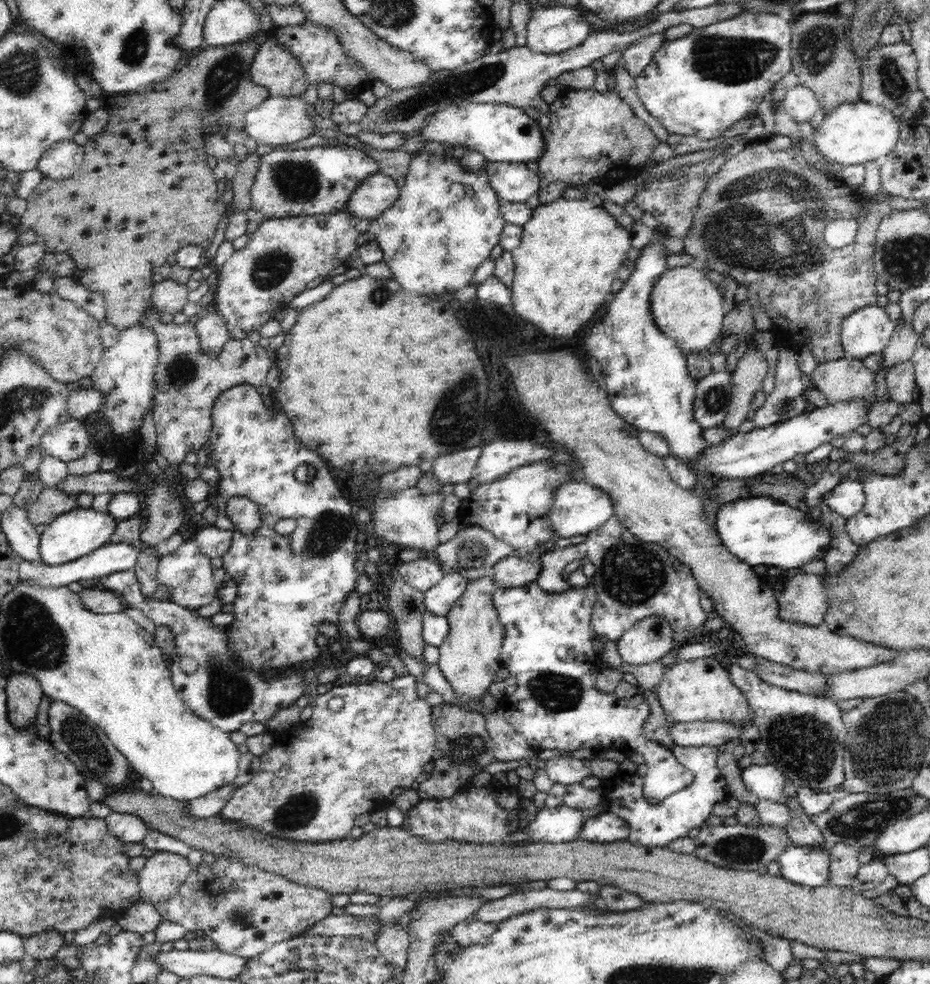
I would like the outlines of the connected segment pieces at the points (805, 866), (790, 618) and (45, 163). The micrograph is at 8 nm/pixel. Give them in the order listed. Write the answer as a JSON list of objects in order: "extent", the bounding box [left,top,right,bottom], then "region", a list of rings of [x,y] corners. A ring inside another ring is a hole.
[{"extent":[780,844,829,888],"region":[[[828,844],[788,845],[780,855],[780,877],[808,888],[829,884]]]},{"extent":[777,572,826,626],"region":[[[802,572],[791,573],[781,591],[777,591],[778,617],[788,622],[802,623],[804,626],[822,625],[823,613],[826,612],[826,587],[822,586],[822,575]]]},{"extent":[36,140,84,179],"region":[[[61,140],[42,153],[36,170],[43,178],[70,179],[81,168],[84,155],[82,145],[73,140]]]}]

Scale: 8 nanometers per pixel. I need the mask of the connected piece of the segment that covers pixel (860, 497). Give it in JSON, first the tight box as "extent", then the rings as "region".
{"extent":[821,477,865,519],"region":[[[847,477],[842,479],[832,491],[821,496],[821,502],[825,502],[828,508],[845,519],[858,514],[862,510],[865,500],[862,483]]]}

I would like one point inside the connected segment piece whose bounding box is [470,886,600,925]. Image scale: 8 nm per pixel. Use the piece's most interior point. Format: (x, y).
(491, 912)

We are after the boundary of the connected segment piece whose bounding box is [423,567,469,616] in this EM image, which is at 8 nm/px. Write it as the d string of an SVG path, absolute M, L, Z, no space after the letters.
M447 567L444 576L430 590L424 593L425 610L438 615L446 615L465 591L469 580L460 572Z

